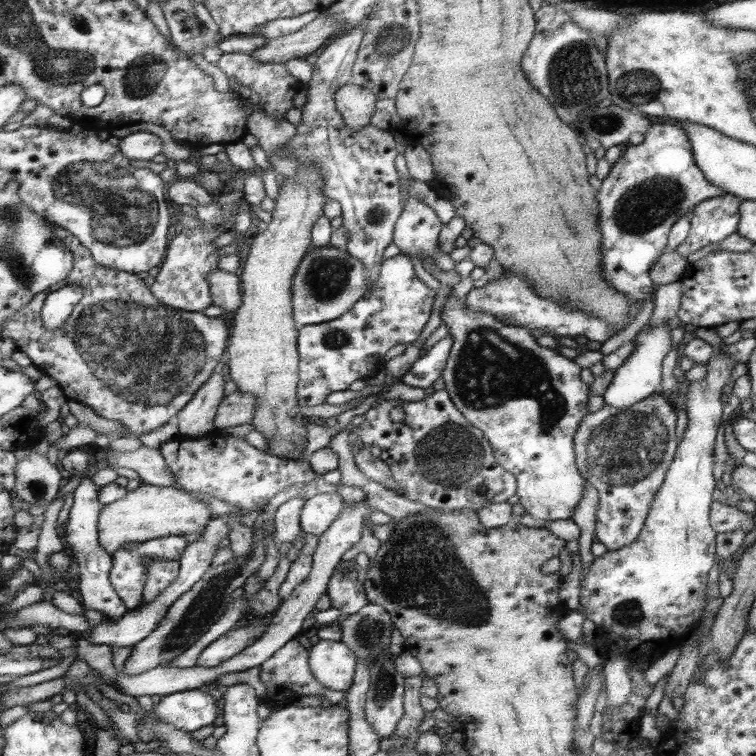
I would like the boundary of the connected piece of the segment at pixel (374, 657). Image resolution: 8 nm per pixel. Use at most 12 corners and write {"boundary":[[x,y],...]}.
{"boundary":[[368,601],[344,617],[340,642],[368,663],[364,712],[380,740],[405,713],[392,617]]}

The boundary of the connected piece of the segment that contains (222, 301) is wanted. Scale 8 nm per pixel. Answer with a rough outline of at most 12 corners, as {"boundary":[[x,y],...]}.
{"boundary":[[220,269],[208,274],[214,304],[233,324],[242,302],[241,281]]}

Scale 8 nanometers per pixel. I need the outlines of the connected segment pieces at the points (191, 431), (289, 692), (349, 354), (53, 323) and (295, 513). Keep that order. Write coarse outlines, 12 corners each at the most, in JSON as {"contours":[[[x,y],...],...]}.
{"contours":[[[224,372],[195,392],[178,415],[178,437],[199,438],[214,430],[224,398]],[[294,638],[259,666],[261,702],[280,708],[302,696],[338,692],[312,675]],[[400,253],[330,323],[299,326],[299,404],[415,342],[436,290]],[[80,286],[48,290],[42,317],[49,330],[61,327],[83,297]],[[303,494],[288,500],[274,514],[273,539],[294,542],[301,534]]]}

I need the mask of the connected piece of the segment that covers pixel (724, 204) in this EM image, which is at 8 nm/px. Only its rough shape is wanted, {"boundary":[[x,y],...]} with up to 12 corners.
{"boundary":[[739,197],[704,200],[691,212],[675,251],[686,259],[739,226]]}

